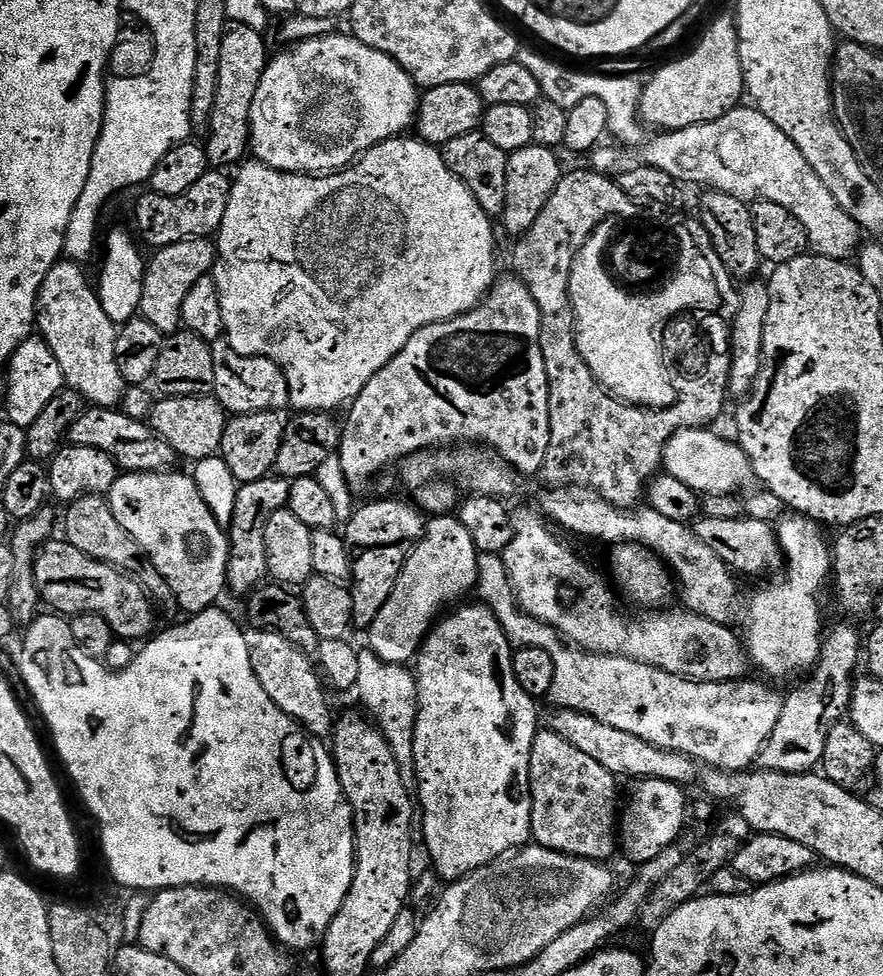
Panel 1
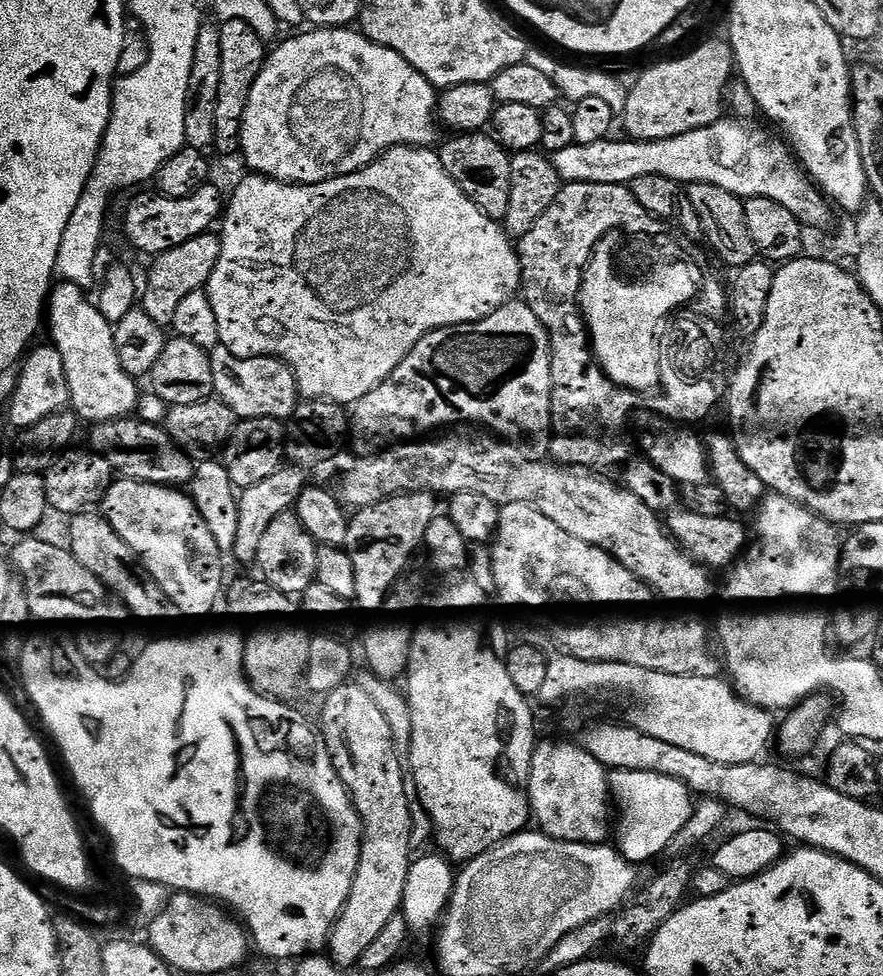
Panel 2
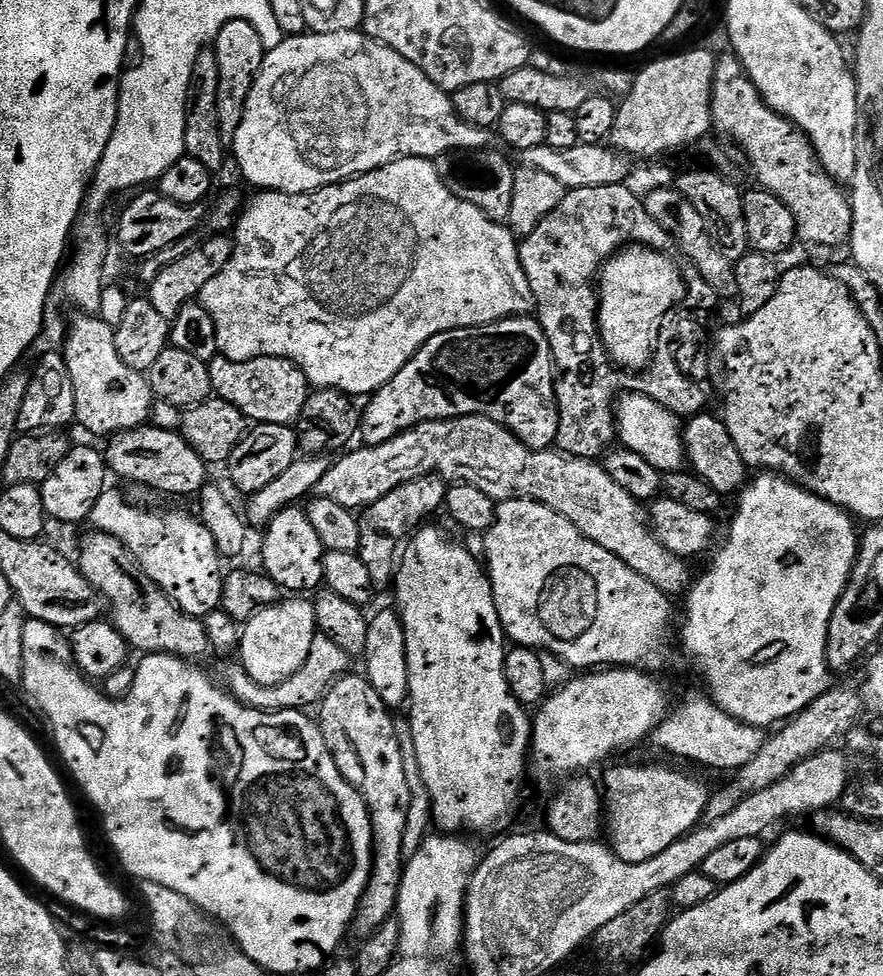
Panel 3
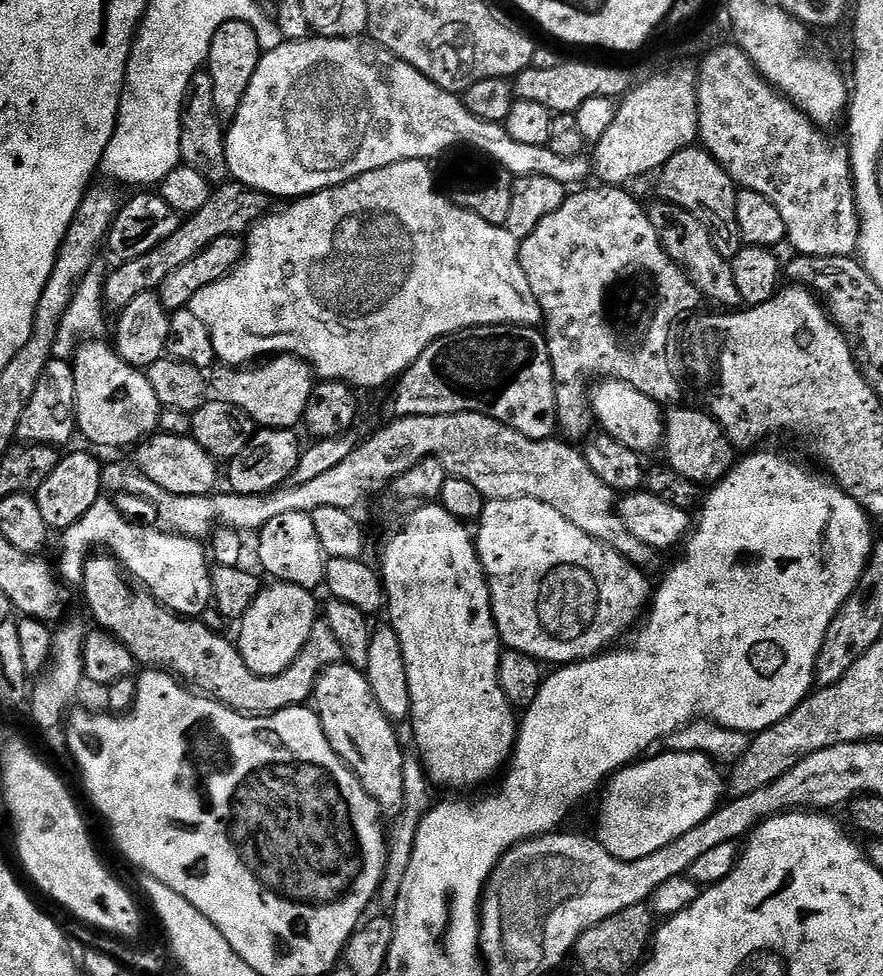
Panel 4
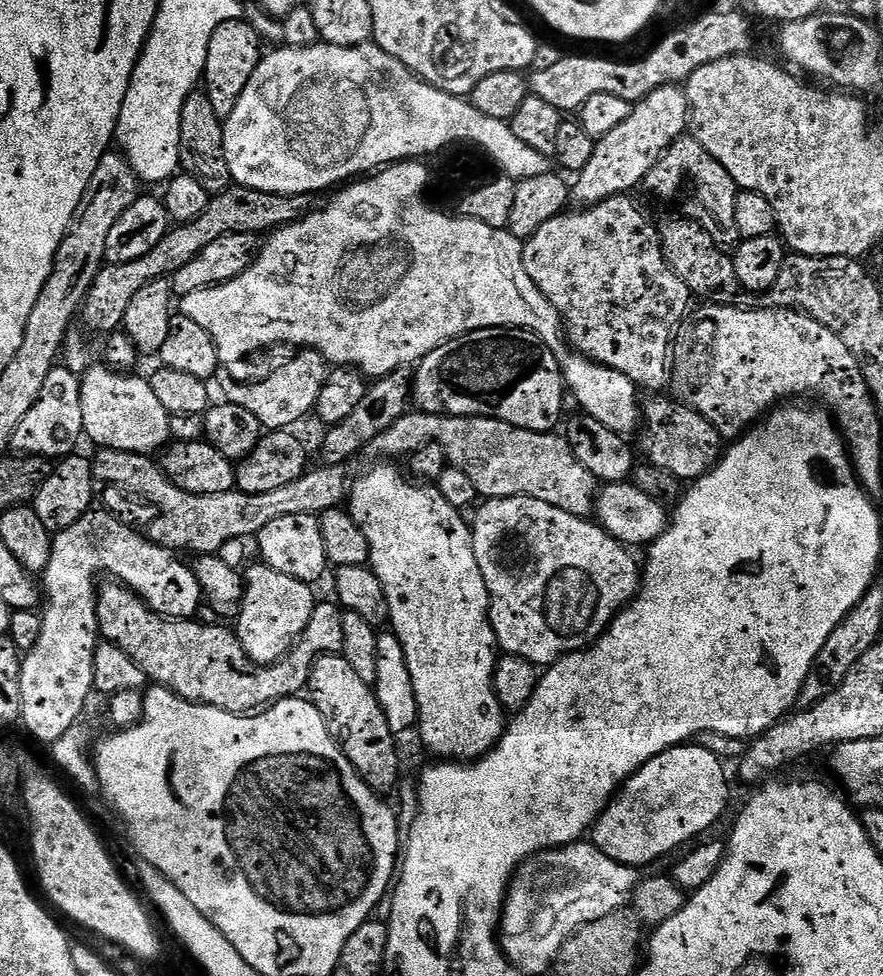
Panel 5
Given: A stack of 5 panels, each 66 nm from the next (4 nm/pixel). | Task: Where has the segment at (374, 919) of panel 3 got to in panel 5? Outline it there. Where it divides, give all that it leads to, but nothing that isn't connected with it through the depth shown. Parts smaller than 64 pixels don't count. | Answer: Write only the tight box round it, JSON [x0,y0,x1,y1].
[307,654,400,793]

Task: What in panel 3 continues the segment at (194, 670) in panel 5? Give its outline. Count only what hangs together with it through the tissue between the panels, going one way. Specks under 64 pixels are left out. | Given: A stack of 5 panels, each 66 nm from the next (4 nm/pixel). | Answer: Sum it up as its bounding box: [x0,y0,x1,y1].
[78,531,350,712]

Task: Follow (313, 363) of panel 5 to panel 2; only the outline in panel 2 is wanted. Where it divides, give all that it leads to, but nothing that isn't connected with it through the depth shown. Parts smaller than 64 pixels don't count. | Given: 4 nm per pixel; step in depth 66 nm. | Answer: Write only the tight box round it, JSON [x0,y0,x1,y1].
[211,347,302,422]

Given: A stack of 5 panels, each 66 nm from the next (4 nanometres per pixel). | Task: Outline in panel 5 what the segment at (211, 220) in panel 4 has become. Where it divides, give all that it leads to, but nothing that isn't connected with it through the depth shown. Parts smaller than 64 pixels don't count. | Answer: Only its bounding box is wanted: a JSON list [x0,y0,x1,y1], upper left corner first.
[82,186,313,333]

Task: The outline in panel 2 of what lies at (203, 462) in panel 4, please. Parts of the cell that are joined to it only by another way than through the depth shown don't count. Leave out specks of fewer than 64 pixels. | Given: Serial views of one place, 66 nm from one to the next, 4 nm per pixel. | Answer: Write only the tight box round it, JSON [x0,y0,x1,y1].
[88,418,196,486]

